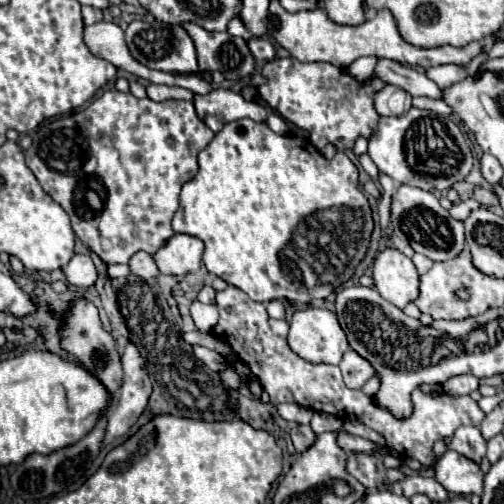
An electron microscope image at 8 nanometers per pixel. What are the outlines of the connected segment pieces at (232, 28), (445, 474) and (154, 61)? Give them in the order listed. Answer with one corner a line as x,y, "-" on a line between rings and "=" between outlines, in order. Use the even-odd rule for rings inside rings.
232,17
232,19
230,19
230,23
228,23
228,33
230,33
230,35
238,35
238,37
242,37
242,39
250,39
250,33
244,29
244,25
242,25
242,21
240,21
238,17
=
446,451
436,463
436,481
440,481
448,493
454,495
480,495
482,493
482,469
472,459
=
132,21
126,29
126,45
132,57
150,69
168,71
168,73
196,73
198,71
194,43
190,35
182,31
182,25
168,25
168,23
150,25
146,21

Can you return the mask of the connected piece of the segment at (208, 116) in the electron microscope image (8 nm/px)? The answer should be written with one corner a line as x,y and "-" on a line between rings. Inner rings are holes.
214,89
206,95
194,95
194,107
198,117
216,133
224,123
236,121
242,117
250,117
256,123
264,123
268,113
262,105
254,101
246,101
242,95
232,93
228,89

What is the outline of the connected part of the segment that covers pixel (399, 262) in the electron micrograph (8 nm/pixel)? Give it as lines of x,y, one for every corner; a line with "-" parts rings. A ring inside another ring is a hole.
394,247
376,255
372,277
378,293
400,309
418,297
418,271
412,259

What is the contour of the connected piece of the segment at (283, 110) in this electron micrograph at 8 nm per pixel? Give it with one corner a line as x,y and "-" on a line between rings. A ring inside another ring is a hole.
276,57
272,61
268,61
262,69
260,69
262,77
266,79
266,83
258,85
258,93
260,97
272,107
272,111
276,111
282,119
294,123
296,127
304,129
310,133
312,137
312,145
316,149
322,149
326,147
328,143
336,147
336,151
350,151
354,147
354,141
358,137
364,137
364,139
370,139
378,127
378,121
380,121
380,115
374,107
374,97
378,91
382,91
386,87
386,83
372,75
368,81
360,83
356,77
352,77
344,67
336,67
332,63
324,63
324,61
318,61
318,63
298,63
298,59
294,57

